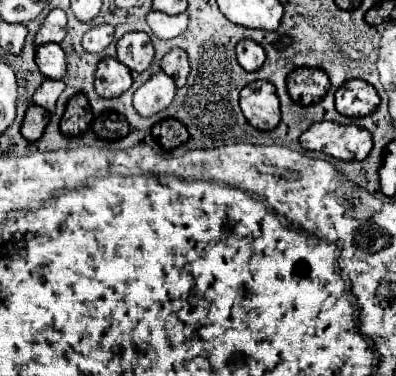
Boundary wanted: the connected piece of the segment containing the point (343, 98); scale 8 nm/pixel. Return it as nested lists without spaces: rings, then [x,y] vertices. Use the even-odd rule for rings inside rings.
[[[349,80],[335,92],[335,108],[343,116],[359,118],[371,114],[379,106],[377,90],[365,80]]]

